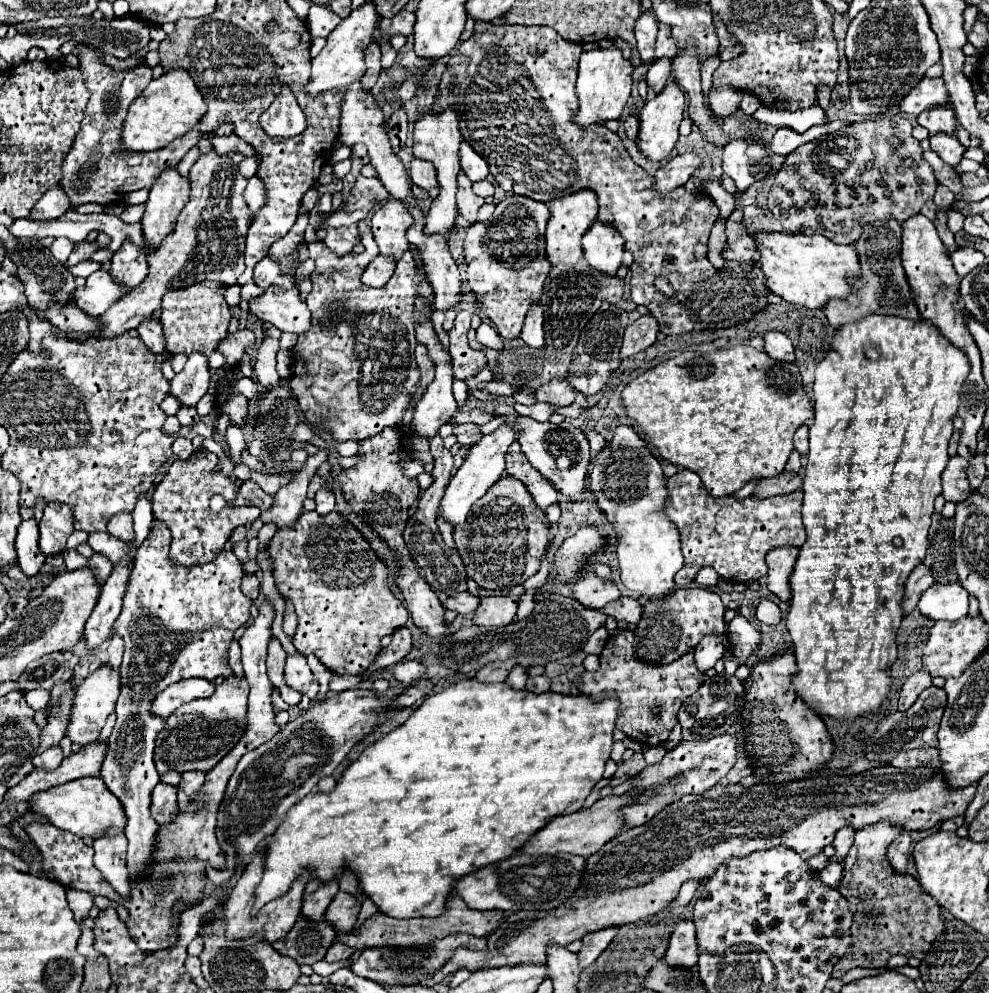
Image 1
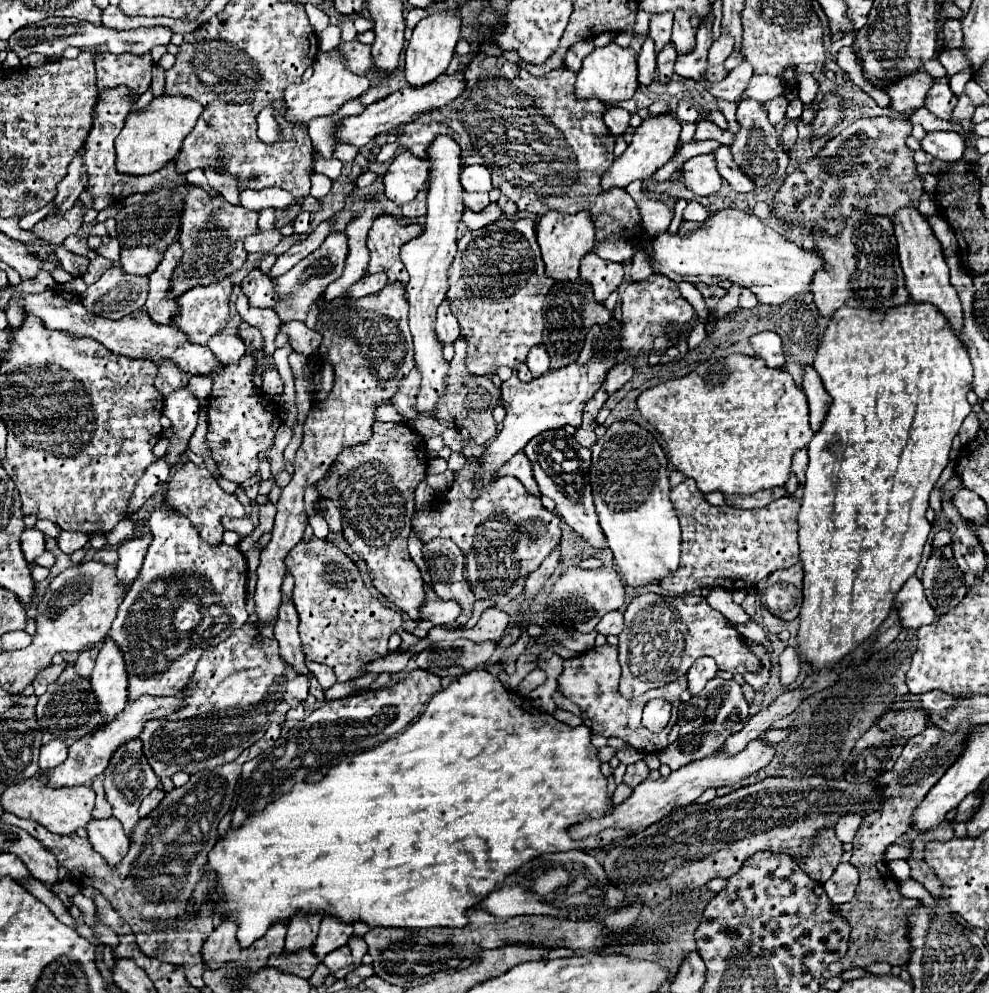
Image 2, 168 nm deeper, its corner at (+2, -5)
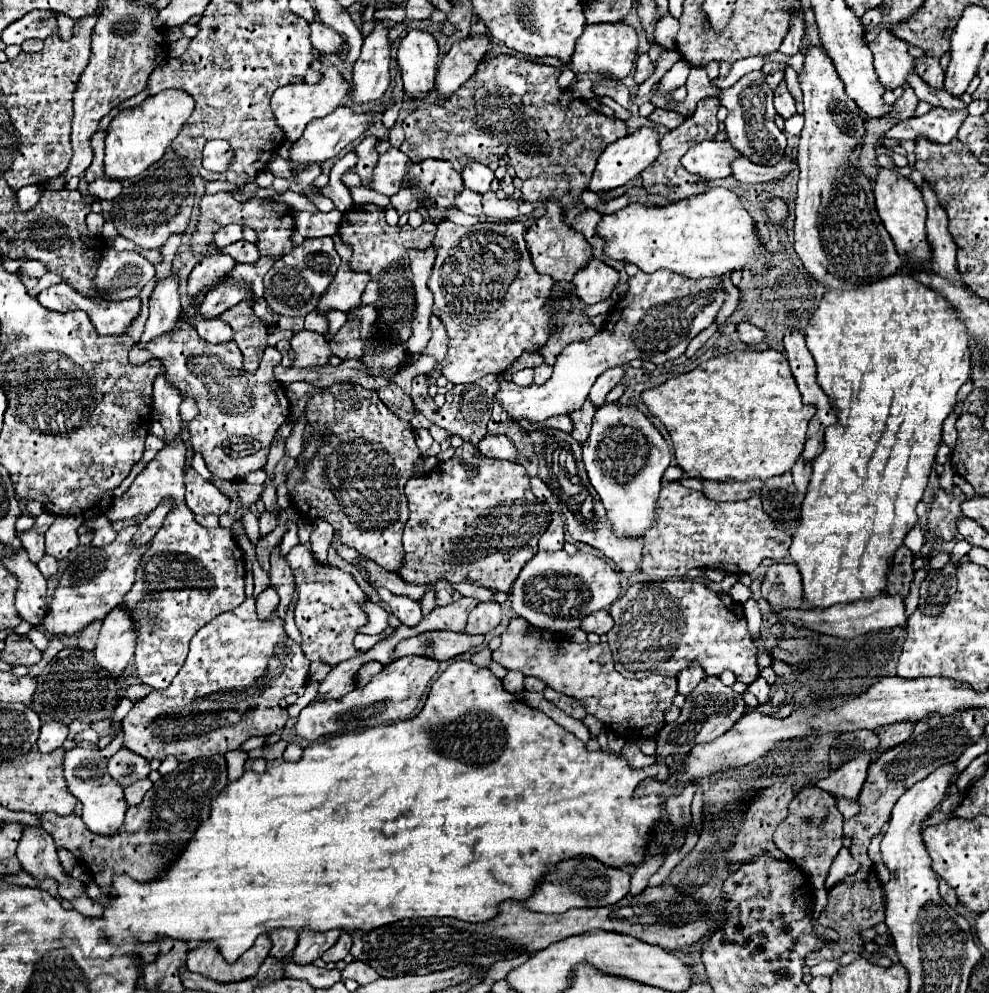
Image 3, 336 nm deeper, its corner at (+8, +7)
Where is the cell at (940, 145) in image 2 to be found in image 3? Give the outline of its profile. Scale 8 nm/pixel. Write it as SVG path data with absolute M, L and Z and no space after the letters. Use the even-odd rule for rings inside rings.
M934 107L922 117L912 117L904 123L898 123L896 127L888 131L888 137L898 139L898 141L926 137L934 143L946 145L956 137L966 115L968 111L946 111L942 107Z

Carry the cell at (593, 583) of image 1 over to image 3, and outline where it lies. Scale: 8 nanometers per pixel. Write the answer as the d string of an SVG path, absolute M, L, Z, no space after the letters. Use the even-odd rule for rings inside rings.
M536 553L534 559L530 559L520 571L510 593L516 615L528 619L528 623L534 627L548 629L552 633L566 633L580 627L584 617L610 607L620 597L620 577L610 563L590 553Z

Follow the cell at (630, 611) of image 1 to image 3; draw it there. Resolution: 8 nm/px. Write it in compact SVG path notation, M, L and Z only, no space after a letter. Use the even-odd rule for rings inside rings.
M602 609L602 611L594 611L592 615L588 615L582 623L582 629L586 633L598 633L600 635L600 633L608 633L612 629L612 625L614 625L612 615L606 609Z

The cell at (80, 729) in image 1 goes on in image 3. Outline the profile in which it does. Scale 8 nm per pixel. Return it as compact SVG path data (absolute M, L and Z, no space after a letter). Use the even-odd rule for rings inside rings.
M120 609L110 611L102 621L100 637L94 649L96 663L114 677L120 677L134 655L136 645L134 633L136 629L132 627L132 619L128 619L124 611Z

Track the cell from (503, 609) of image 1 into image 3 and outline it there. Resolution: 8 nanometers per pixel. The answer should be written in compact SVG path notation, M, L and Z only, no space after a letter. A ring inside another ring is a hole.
M496 601L478 603L468 615L466 633L470 633L470 635L478 635L478 633L486 635L494 627L498 627L500 619L502 619L502 613L500 613L500 605Z

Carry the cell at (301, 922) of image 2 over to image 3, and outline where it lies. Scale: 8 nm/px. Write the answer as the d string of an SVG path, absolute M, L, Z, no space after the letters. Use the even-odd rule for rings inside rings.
M280 927L280 929L274 929L270 933L270 939L272 939L270 955L276 955L280 959L280 957L286 957L286 955L290 955L294 951L296 941L298 941L298 931Z

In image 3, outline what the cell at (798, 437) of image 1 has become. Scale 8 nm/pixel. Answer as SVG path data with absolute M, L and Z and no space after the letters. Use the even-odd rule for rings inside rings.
M798 457L798 461L794 463L792 467L792 475L794 475L794 485L800 493L806 491L806 485L808 485L808 479L812 475L812 469L810 469L810 463L804 463L804 457Z

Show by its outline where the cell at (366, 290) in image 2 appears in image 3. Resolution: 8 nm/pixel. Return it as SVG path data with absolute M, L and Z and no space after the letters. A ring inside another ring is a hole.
M338 234L333 237L334 247L341 258L341 265L338 267L336 277L332 279L328 291L322 295L318 303L318 313L326 313L330 309L350 311L360 303L360 295L370 279L368 273L356 273L348 267L348 261L352 256L351 247L344 243Z

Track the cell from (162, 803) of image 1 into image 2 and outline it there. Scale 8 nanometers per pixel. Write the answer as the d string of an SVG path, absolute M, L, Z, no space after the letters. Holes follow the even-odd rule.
M154 789L148 797L144 797L144 799L142 799L142 805L140 805L140 811L138 811L138 813L140 813L140 817L146 817L146 815L148 815L148 813L150 813L150 811L152 811L160 801L162 801L162 797L164 797L164 795L166 795L164 791Z

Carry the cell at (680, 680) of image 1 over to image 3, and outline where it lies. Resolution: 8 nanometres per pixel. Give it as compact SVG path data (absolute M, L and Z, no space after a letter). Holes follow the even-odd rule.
M514 617L510 621L502 633L502 645L492 653L492 659L506 669L522 671L524 675L542 679L558 693L576 697L590 715L594 715L620 737L634 741L656 737L662 731L665 724L664 711L672 705L677 693L676 679L672 677L652 673L645 679L624 679L618 671L614 671L608 643L574 643L552 631L530 627L522 617Z

